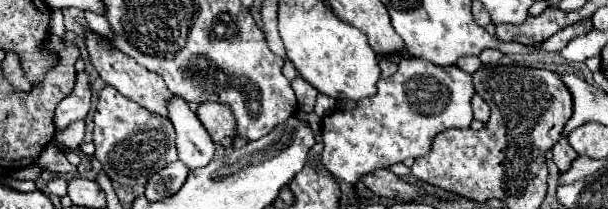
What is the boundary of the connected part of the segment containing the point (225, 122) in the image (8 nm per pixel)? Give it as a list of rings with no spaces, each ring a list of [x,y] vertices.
[[[199,104],[197,116],[215,144],[219,144],[223,138],[233,138],[237,134],[237,120],[231,108],[225,104]]]

